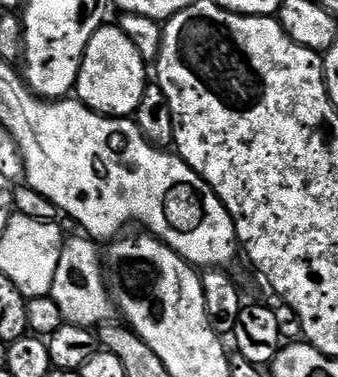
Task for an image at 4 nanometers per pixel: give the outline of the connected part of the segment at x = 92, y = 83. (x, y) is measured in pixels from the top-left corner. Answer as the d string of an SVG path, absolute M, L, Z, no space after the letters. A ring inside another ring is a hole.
M104 26L97 29L93 38L89 38L89 46L85 50L79 67L79 80L75 83L77 99L84 106L99 112L102 116L131 118L134 117L137 106L141 106L141 94L145 94L148 83L147 68L143 65L143 56L139 53L138 46L119 28Z

